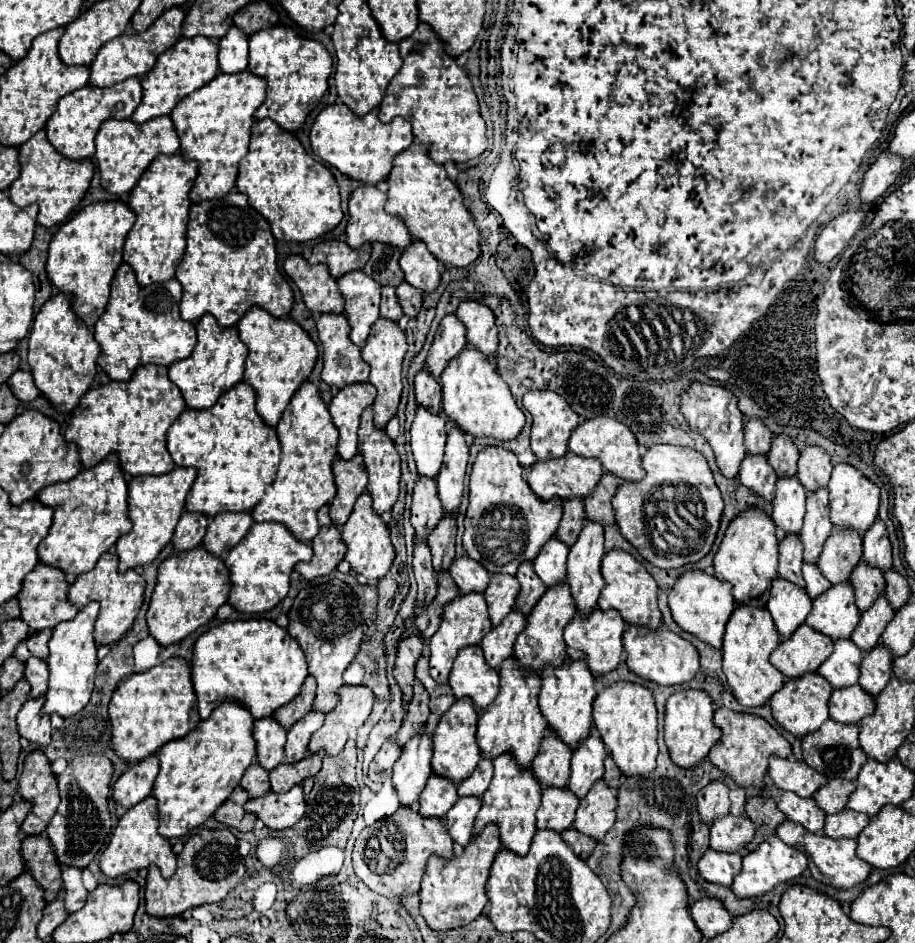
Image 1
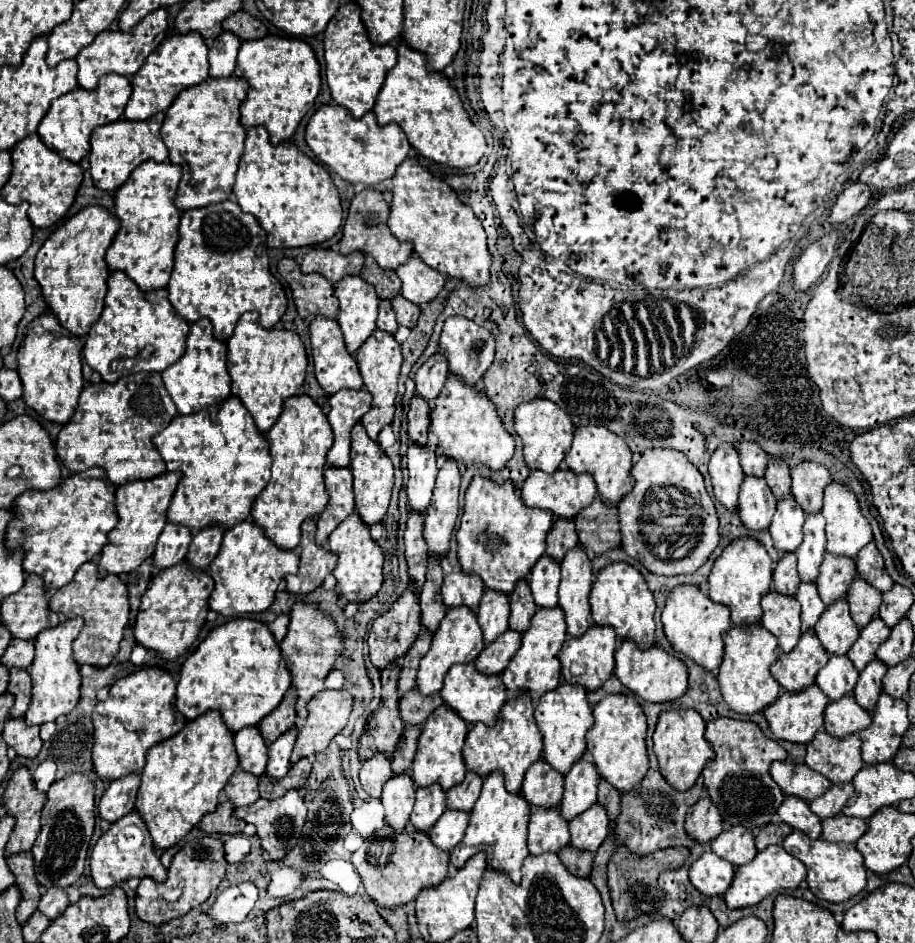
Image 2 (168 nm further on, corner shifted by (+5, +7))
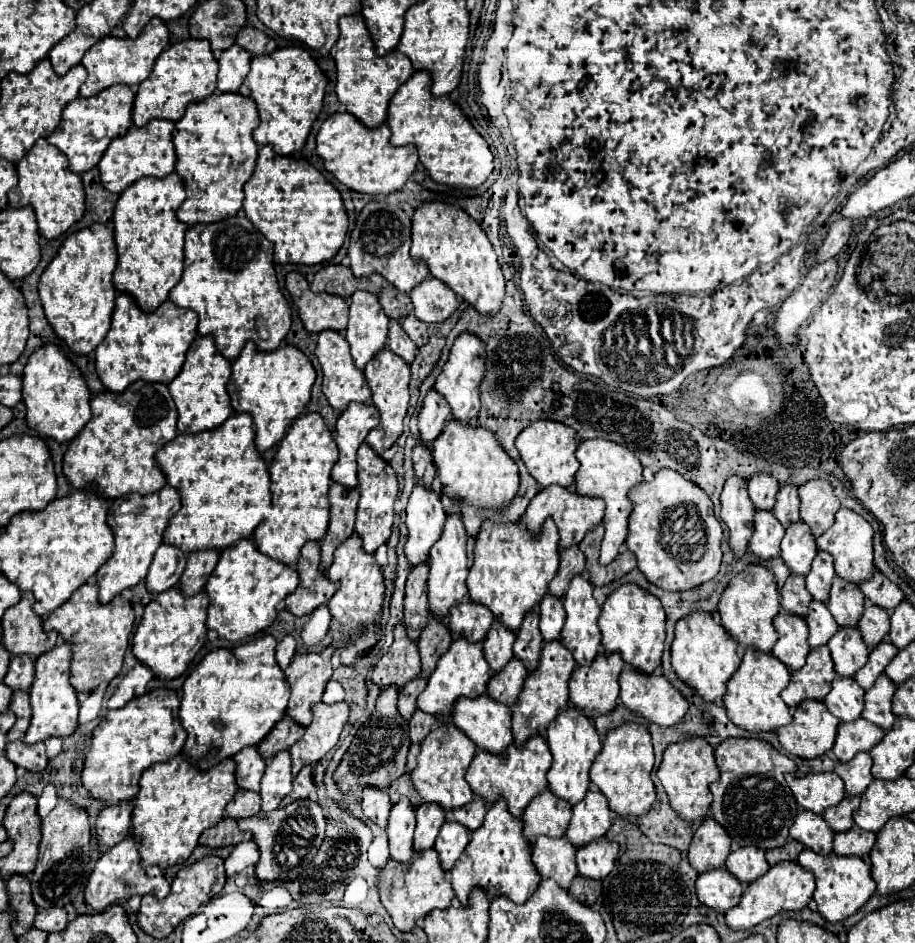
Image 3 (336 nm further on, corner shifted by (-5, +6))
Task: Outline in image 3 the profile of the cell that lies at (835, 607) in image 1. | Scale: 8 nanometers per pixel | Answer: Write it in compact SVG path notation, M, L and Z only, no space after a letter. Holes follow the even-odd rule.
M858 628L854 630L838 630L828 648L832 652L834 670L844 678L854 678L854 674L868 662L868 648L862 642Z

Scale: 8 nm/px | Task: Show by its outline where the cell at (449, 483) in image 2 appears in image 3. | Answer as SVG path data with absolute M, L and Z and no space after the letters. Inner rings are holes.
M460 514L448 516L444 524L442 538L434 544L434 550L430 550L430 576L428 576L428 604L430 614L438 620L446 618L450 614L450 608L460 604L462 598L468 594L466 588L466 576L468 576L468 564L466 564L466 530L462 524Z

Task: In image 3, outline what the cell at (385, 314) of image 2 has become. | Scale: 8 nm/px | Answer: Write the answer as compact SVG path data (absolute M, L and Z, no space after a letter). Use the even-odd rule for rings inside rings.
M390 322L390 334L388 334L388 348L400 356L406 364L412 364L414 356L416 356L416 346L414 342L410 342L410 338L406 338L406 332L402 330L400 322Z

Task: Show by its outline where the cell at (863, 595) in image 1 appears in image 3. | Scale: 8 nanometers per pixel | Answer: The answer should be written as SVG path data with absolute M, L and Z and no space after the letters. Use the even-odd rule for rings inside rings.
M870 606L864 610L862 622L858 622L858 630L862 634L862 640L868 648L878 646L888 630L890 630L890 616L886 614L886 610L878 610L878 606Z

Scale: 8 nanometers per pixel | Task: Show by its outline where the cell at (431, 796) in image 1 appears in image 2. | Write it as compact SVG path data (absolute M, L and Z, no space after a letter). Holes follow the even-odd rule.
M428 785L416 789L416 803L410 821L416 829L428 831L438 817L446 811L446 791L440 785Z

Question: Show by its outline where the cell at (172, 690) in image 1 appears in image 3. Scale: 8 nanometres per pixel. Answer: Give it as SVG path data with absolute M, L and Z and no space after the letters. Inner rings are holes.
M158 688L130 700L120 710L106 712L92 732L92 746L86 754L82 770L82 786L92 798L104 802L104 806L134 800L142 772L152 764L168 762L180 754L186 732L178 718L178 702L180 698L174 690Z

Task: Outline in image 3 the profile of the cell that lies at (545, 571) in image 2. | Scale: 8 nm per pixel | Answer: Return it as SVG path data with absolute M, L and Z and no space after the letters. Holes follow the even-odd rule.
M548 594L544 602L540 604L540 634L542 634L544 644L560 638L564 618L566 618L566 612L564 612L562 600L552 598L552 594Z

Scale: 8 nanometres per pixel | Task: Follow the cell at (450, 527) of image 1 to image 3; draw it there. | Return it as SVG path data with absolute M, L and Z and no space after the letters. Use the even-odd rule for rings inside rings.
M430 622L426 630L422 630L422 638L418 642L422 658L422 672L420 672L422 678L428 678L434 672L438 658L450 648L450 644L452 644L452 634L446 622L442 622L442 626L438 626L438 622Z

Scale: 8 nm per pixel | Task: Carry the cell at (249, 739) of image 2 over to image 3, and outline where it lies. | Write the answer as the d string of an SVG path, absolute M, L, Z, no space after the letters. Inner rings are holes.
M242 750L242 754L234 756L236 762L236 786L240 790L260 790L260 778L266 770L266 762L258 758L258 750Z

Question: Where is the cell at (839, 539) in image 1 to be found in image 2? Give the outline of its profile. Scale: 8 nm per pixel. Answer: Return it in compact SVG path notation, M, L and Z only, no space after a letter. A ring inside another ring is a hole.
M826 551L824 561L820 565L820 575L816 579L816 587L818 587L822 601L826 605L830 605L832 601L844 597L854 575L856 575L854 559L838 557L838 555Z

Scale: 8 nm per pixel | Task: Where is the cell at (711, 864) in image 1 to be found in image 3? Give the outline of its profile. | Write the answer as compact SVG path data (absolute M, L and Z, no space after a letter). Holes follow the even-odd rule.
M710 870L706 874L700 874L696 880L696 894L698 900L714 908L716 912L728 912L730 908L738 906L742 896L742 884L728 872L728 870Z

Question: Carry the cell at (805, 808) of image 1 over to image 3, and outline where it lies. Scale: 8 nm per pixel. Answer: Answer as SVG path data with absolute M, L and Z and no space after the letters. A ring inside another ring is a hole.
M806 810L800 812L794 826L790 828L790 838L814 850L816 854L822 854L822 856L832 854L834 832L818 814L806 814Z

